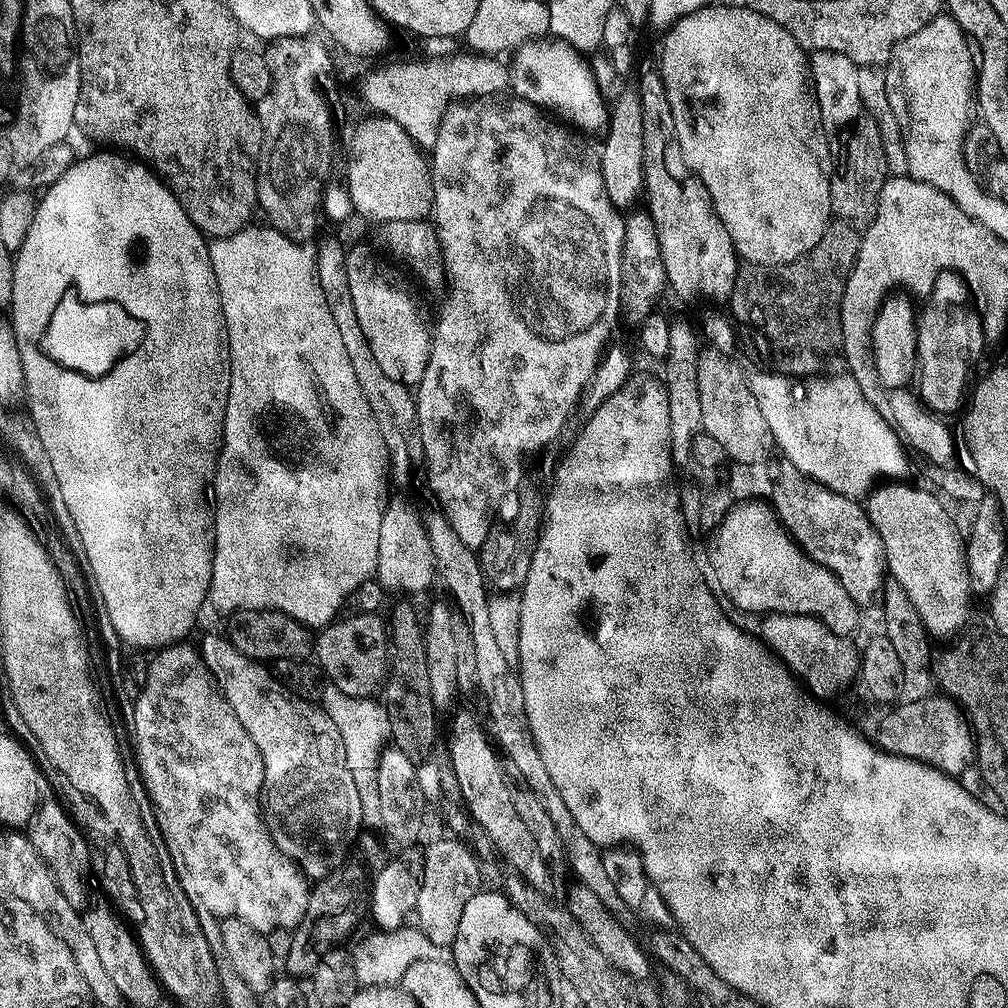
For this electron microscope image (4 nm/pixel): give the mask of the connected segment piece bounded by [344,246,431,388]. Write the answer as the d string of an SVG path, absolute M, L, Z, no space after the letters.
M366 246L350 248L345 253L344 265L354 312L374 360L394 381L409 388L415 387L425 374L431 348L431 331L398 272L400 270L395 265L388 266Z

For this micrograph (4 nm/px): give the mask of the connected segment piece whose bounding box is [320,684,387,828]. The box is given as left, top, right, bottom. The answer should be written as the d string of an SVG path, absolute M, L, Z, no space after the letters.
M327 685L320 699L324 715L338 730L346 754L347 769L353 775L354 786L362 803L363 822L365 827L378 828L381 824L377 784L377 766L386 742L386 717L379 703L373 699L362 699L346 696L333 685Z

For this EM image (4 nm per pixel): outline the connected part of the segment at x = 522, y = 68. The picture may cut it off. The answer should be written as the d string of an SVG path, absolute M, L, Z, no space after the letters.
M527 40L523 46L511 53L508 87L520 99L555 114L573 129L581 128L584 132L600 134L609 125L610 108L608 104L604 105L605 93L595 80L591 63L563 40Z

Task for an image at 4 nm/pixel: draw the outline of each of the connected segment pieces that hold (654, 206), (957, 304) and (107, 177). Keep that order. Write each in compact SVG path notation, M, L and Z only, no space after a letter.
M652 70L652 72L644 72L640 76L640 84L638 84L638 91L641 96L642 110L644 117L642 118L642 138L644 139L644 184L643 191L646 193L646 200L648 196L648 204L646 210L652 215L652 221L656 227L658 234L658 246L662 254L662 262L664 263L664 274L667 283L680 296L697 296L700 300L724 300L727 301L734 290L734 282L736 281L736 271L739 270L741 261L736 255L736 247L730 238L730 234L726 230L726 226L722 226L722 222L718 218L718 214L712 205L710 194L706 190L706 186L702 186L702 182L697 176L692 173L690 166L686 166L686 158L682 158L682 146L678 146L678 130L674 130L674 110L670 110L670 98L666 94L666 86L664 80L661 78L659 71Z
M951 270L941 273L933 284L932 292L926 297L928 305L925 306L924 313L921 311L918 316L918 396L936 414L961 411L969 387L968 375L972 372L972 363L979 358L980 351L986 345L981 317L977 314L975 316L964 305L968 300L968 288L958 277L960 276Z
M112 150L100 151L104 152L88 156L85 160L84 157L77 159L70 170L66 170L66 174L58 178L58 182L43 189L39 197L30 230L22 246L14 254L10 305L12 335L16 338L16 349L24 375L23 395L28 396L27 415L46 448L50 466L54 466L57 479L55 491L60 491L60 500L76 527L76 536L84 547L82 556L86 561L91 583L96 583L96 588L100 591L100 600L104 603L104 612L108 615L113 630L121 636L125 645L131 640L164 640L168 643L168 636L176 636L183 641L191 630L200 607L208 600L208 587L212 577L212 538L203 536L200 540L188 540L188 536L196 536L196 528L188 532L188 528L152 528L152 524L140 522L146 514L148 504L152 500L160 500L158 486L210 486L216 475L216 460L220 456L220 443L224 440L224 415L230 386L224 315L214 270L210 266L209 241L194 226L194 222L190 222L175 194L147 164Z

